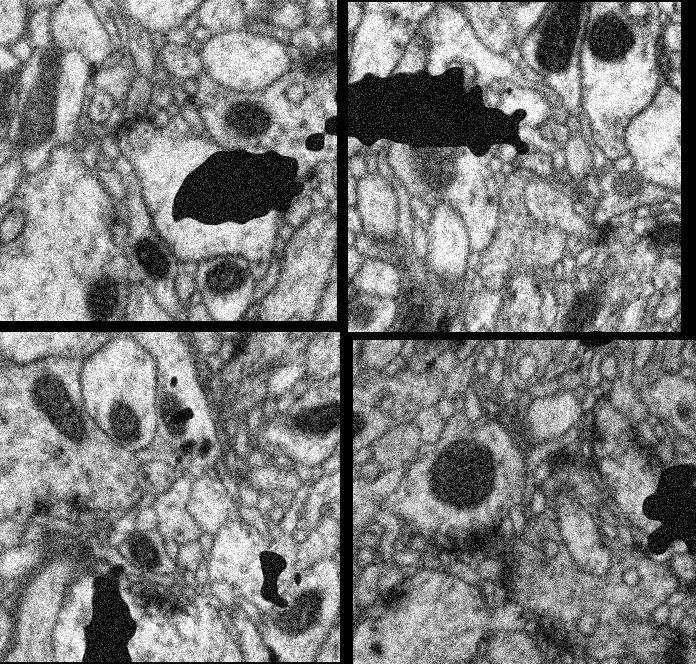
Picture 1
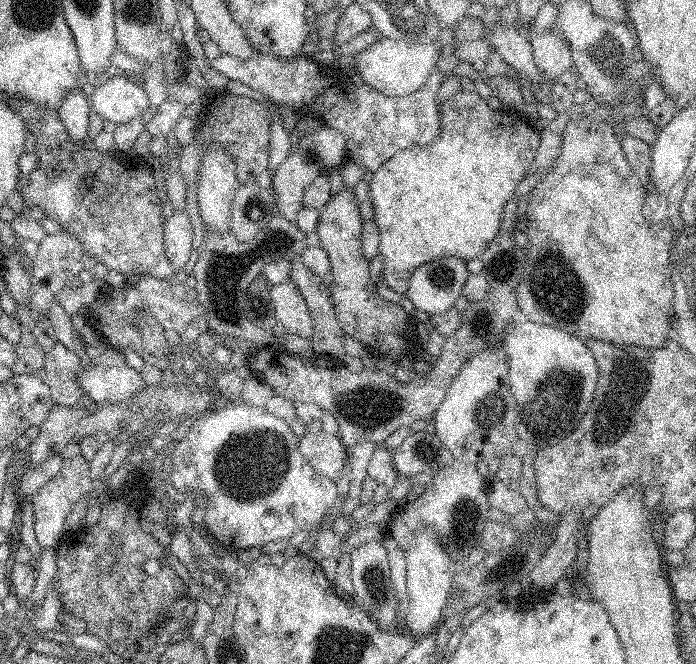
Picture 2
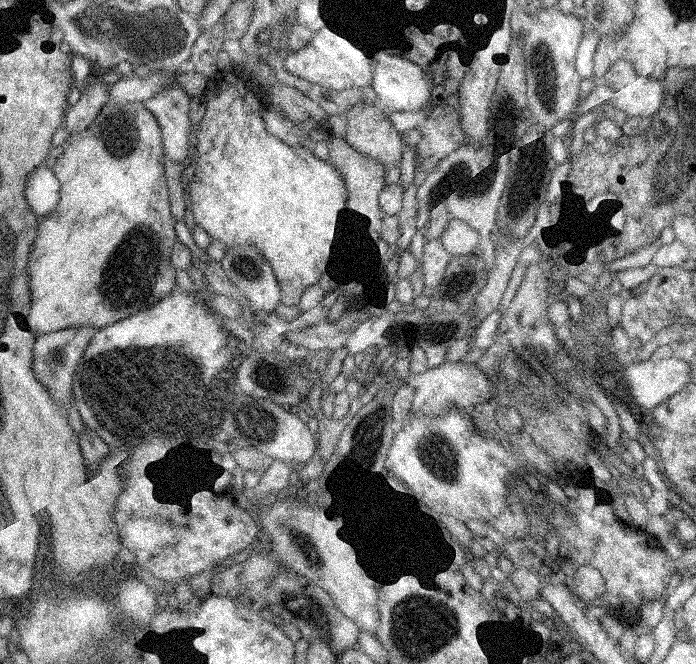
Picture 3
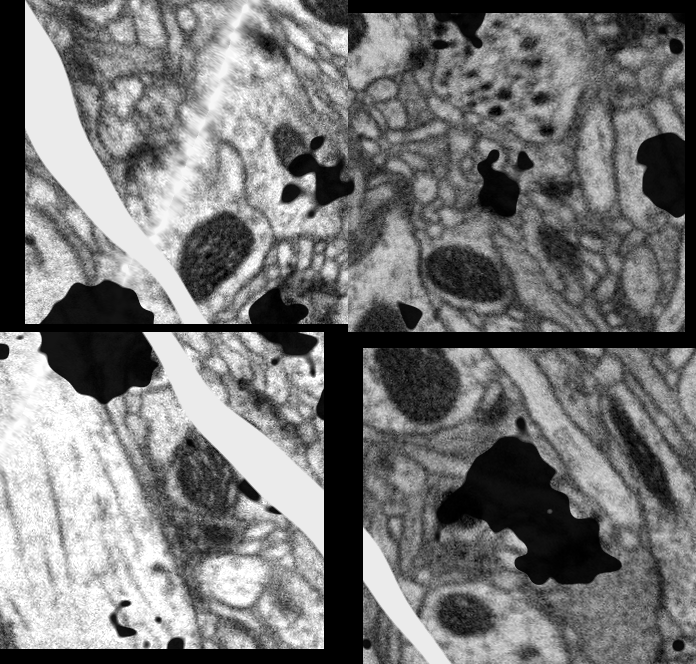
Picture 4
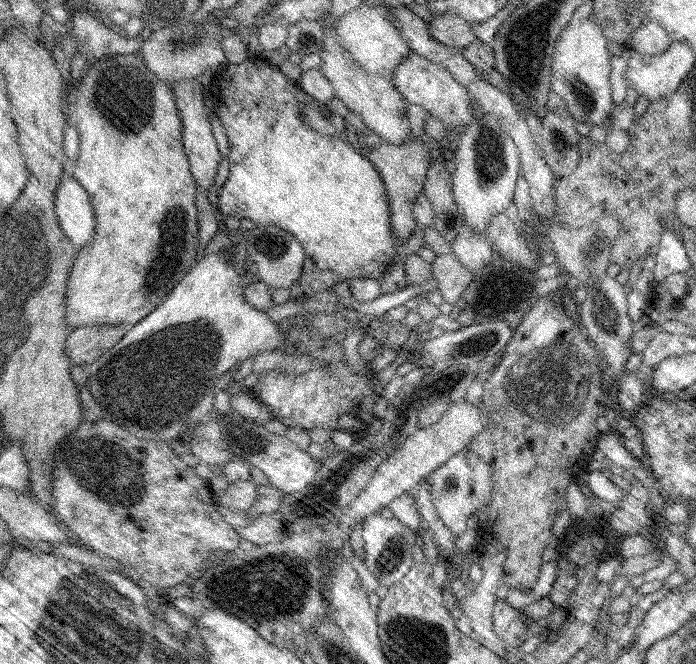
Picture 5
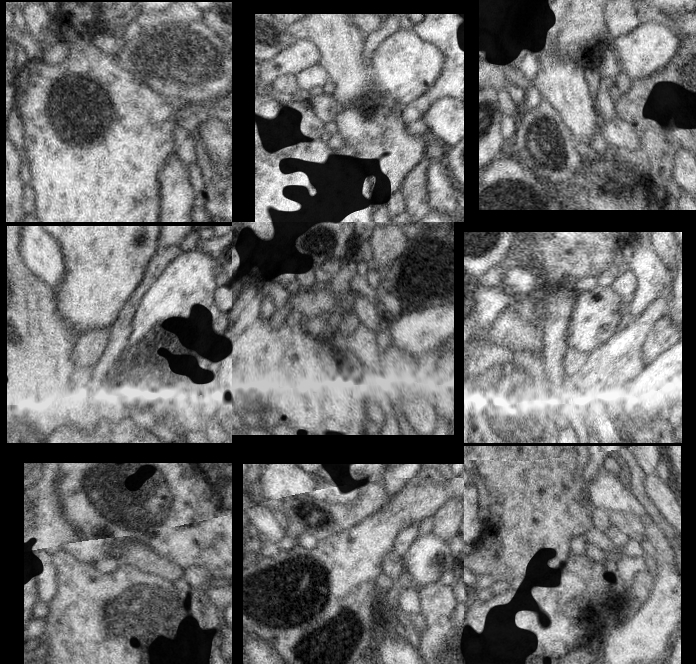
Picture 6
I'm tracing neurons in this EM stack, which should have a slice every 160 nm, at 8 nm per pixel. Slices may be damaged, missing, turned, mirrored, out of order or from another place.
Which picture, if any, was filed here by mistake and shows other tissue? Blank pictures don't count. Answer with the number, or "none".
4

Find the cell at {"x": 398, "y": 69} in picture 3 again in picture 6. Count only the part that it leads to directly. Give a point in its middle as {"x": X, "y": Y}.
{"x": 449, "y": 121}

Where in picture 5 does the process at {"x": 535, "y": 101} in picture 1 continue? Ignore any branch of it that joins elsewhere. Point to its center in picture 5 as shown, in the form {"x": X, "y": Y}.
{"x": 653, "y": 77}

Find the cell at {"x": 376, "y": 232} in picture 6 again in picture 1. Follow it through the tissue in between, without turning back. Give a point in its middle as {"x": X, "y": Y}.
{"x": 368, "y": 317}

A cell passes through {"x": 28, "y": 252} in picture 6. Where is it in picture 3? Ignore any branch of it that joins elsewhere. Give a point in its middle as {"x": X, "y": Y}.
{"x": 44, "y": 190}

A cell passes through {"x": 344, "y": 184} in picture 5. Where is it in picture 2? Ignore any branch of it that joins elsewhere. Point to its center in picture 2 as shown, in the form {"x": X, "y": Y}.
{"x": 445, "y": 200}

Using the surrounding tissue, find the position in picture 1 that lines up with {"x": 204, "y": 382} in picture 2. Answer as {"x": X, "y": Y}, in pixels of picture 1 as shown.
{"x": 489, "y": 404}

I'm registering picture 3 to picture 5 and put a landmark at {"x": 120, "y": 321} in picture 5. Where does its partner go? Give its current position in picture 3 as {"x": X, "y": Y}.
{"x": 94, "y": 314}

